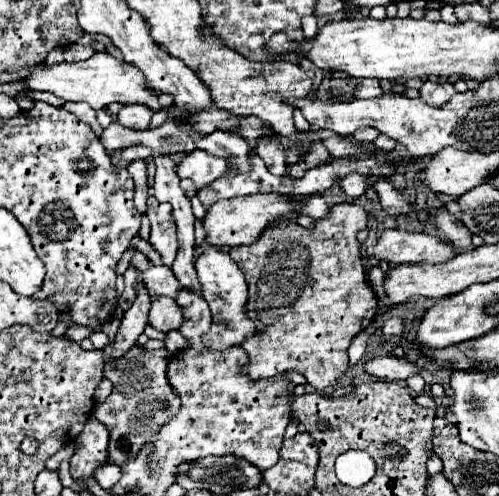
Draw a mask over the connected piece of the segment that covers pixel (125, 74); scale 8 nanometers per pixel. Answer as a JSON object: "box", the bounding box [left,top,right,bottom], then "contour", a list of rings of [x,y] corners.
{"box":[20,51,160,111],"contour":[[[106,51],[94,53],[90,59],[78,61],[78,63],[58,63],[58,65],[40,63],[40,65],[34,65],[30,75],[20,79],[20,83],[24,83],[24,87],[32,89],[32,91],[50,91],[64,101],[88,103],[92,109],[102,109],[104,105],[110,105],[114,101],[118,101],[118,103],[142,103],[154,111],[160,109],[156,93],[152,93],[152,89],[146,85],[144,75],[136,67],[124,63],[122,59],[110,57]]]}

